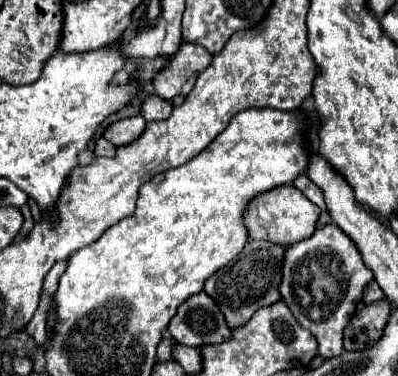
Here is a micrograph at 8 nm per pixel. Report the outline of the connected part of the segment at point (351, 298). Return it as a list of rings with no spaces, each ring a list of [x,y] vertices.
[[[325,225],[309,239],[293,243],[287,249],[279,293],[293,311],[295,319],[317,339],[317,353],[323,359],[341,355],[343,331],[359,301],[363,299],[363,287],[371,279],[373,275],[365,267],[361,253],[353,241],[335,225]]]

